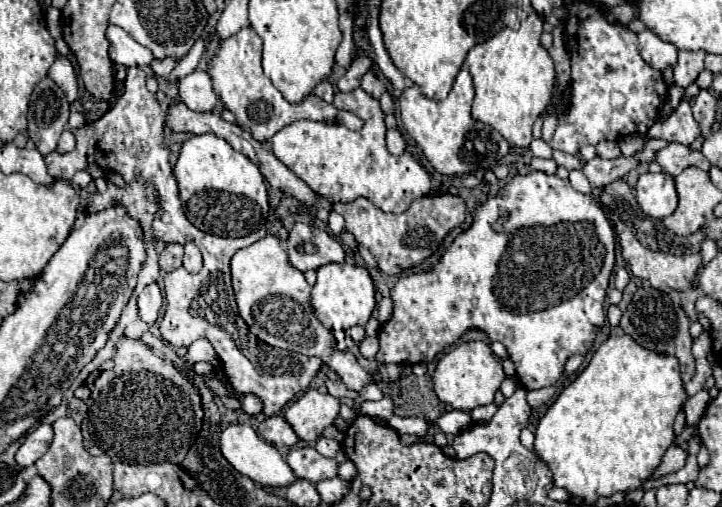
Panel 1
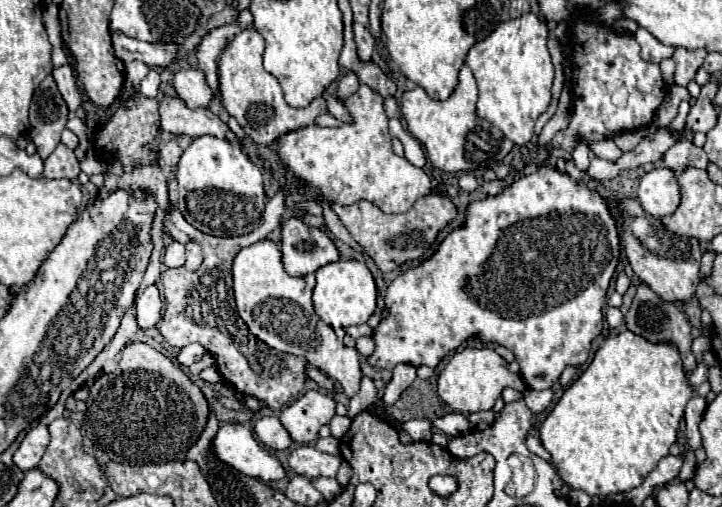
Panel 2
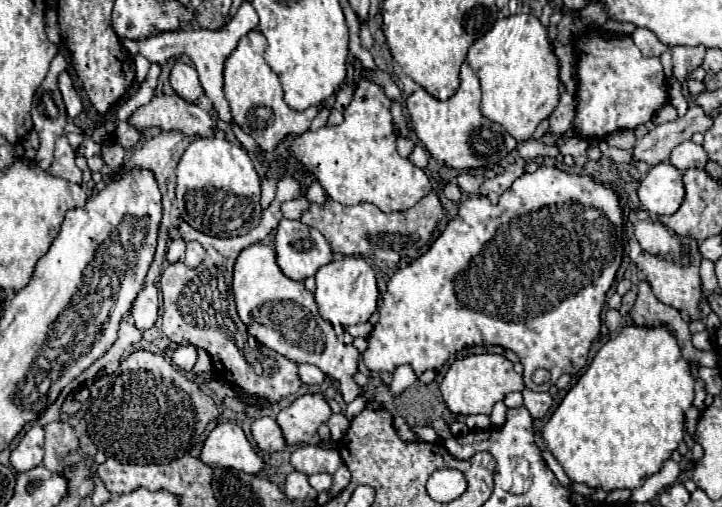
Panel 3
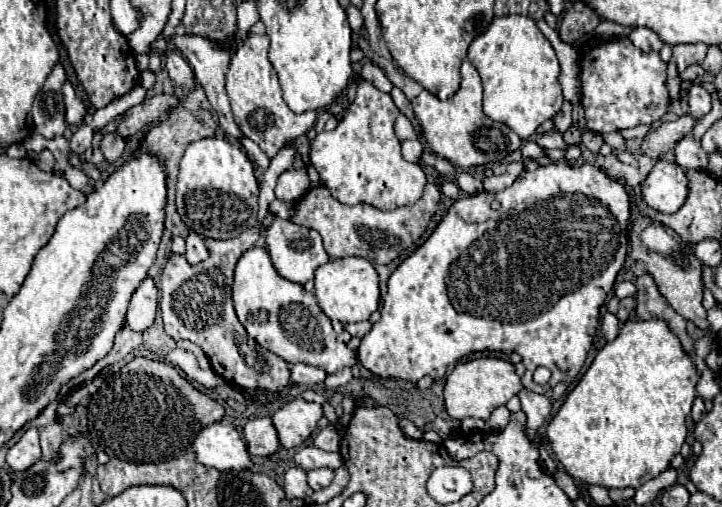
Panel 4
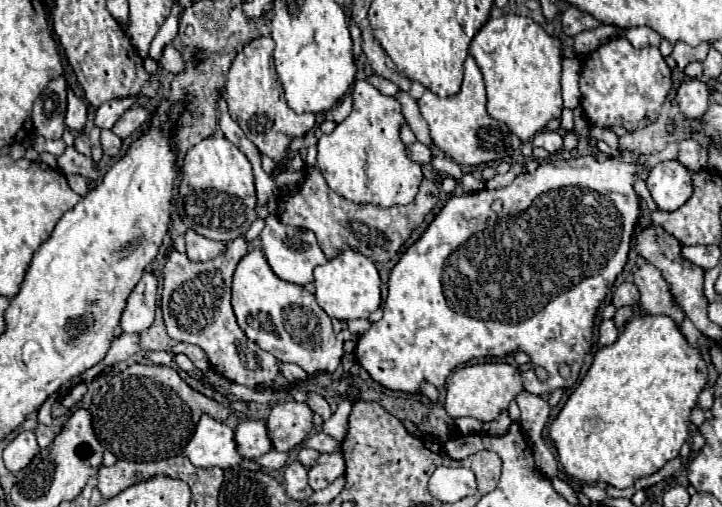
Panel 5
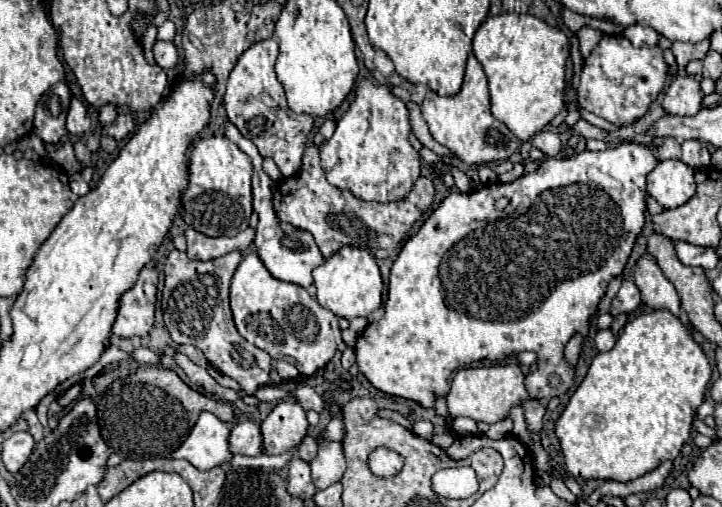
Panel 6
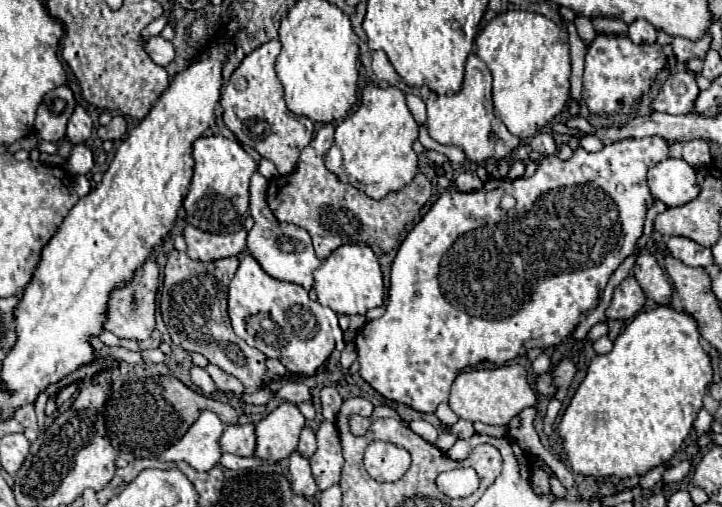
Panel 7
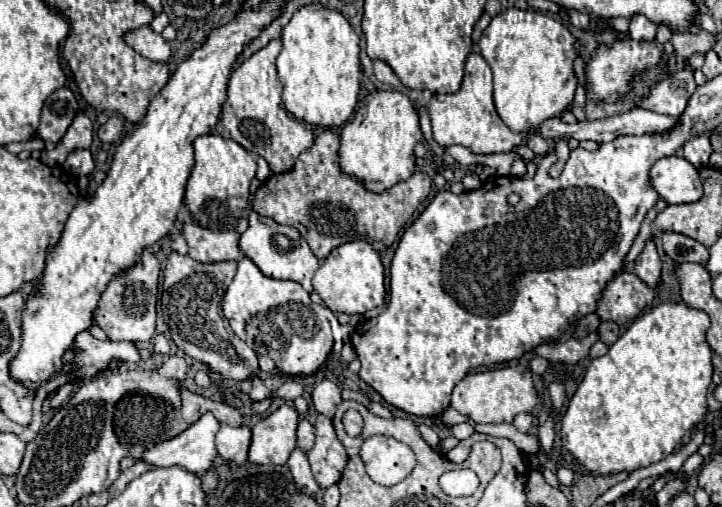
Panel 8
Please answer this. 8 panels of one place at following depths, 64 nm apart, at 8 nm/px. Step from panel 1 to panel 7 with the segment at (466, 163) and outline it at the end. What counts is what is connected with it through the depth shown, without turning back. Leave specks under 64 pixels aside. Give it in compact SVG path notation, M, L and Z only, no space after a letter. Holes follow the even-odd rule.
M470 54L466 60L466 74L462 90L454 96L434 96L426 100L428 108L428 132L440 144L460 146L470 162L482 162L490 158L506 158L520 146L520 138L510 134L500 118L494 114L492 106L492 74L488 66L476 56Z

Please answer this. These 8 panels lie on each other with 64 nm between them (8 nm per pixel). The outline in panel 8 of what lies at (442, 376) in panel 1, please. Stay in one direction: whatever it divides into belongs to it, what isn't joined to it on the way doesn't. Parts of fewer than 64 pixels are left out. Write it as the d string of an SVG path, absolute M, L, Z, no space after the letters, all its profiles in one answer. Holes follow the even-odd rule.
M518 364L500 370L468 374L462 382L456 384L450 402L450 406L456 408L460 414L466 414L480 424L502 424L502 422L512 424L516 414L532 412L536 404L538 404L538 394L532 384L532 372L530 368Z

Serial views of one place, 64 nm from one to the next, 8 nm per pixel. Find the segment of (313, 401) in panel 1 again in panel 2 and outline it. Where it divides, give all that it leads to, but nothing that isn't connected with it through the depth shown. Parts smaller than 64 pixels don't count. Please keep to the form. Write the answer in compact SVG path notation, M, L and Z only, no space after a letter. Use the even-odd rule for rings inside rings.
M310 390L280 412L280 422L296 444L310 444L318 438L320 426L336 414L336 402L328 394Z

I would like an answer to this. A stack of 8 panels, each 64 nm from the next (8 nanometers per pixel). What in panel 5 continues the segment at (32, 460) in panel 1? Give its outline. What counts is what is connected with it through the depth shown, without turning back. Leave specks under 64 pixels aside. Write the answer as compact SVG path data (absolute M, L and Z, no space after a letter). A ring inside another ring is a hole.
M20 432L6 448L4 448L4 464L10 472L22 470L38 452L34 432Z

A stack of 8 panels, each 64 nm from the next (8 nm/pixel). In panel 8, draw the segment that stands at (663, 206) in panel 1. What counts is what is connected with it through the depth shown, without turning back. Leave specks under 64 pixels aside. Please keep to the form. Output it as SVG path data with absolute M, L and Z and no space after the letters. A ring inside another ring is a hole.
M668 156L650 168L654 190L670 204L698 202L704 194L698 170L680 156Z

